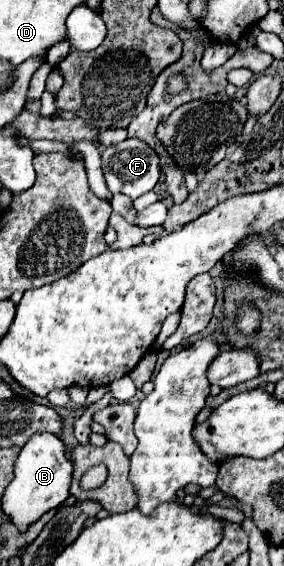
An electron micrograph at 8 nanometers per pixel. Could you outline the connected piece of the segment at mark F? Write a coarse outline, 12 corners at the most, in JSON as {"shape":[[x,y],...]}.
{"shape":[[135,138],[101,150],[113,194],[139,198],[161,174],[155,150]]}

